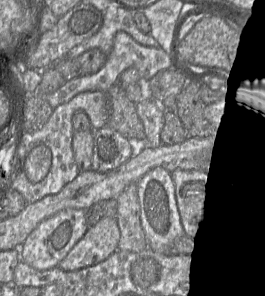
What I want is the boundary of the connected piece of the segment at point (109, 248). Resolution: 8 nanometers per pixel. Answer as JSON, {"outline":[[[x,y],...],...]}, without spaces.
{"outline":[[[103,217],[89,225],[84,236],[73,246],[59,267],[75,271],[96,265],[118,249],[120,230],[115,217]]]}

